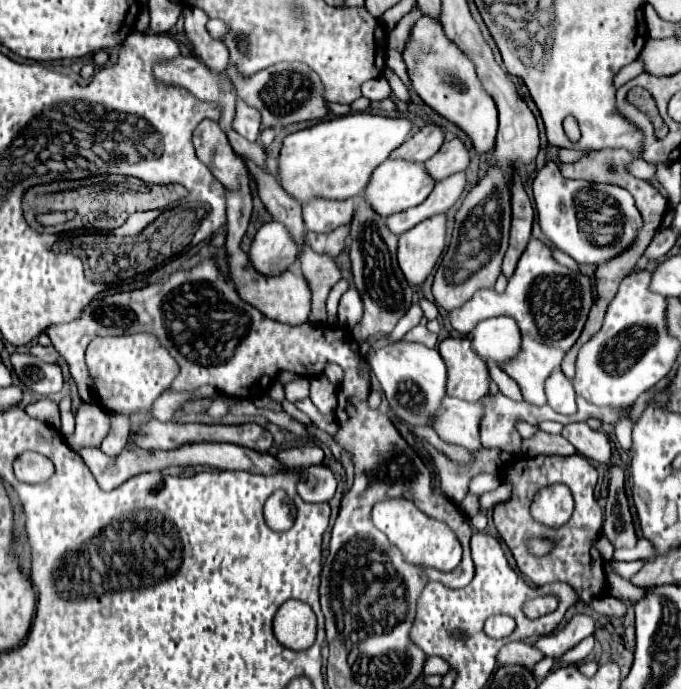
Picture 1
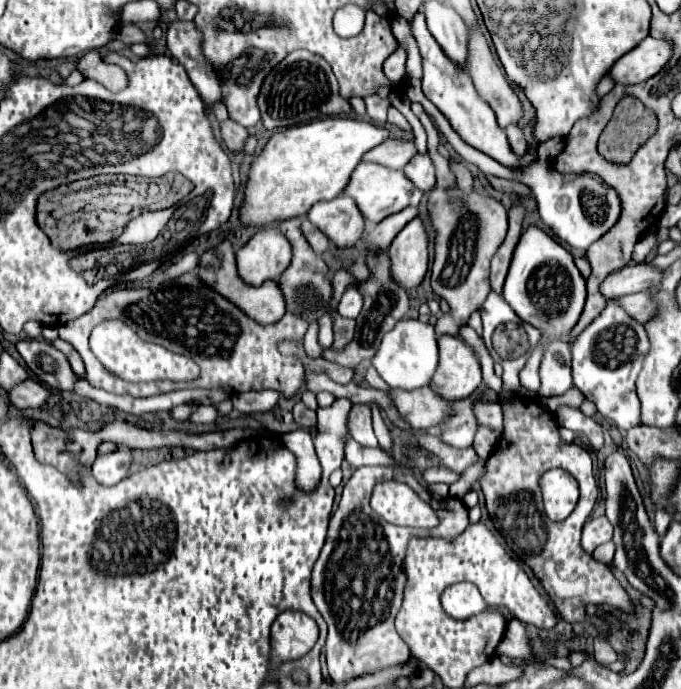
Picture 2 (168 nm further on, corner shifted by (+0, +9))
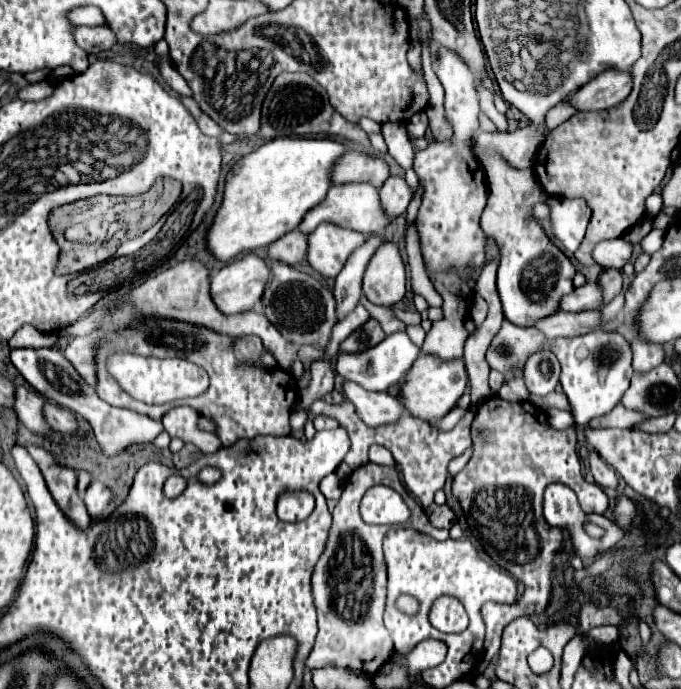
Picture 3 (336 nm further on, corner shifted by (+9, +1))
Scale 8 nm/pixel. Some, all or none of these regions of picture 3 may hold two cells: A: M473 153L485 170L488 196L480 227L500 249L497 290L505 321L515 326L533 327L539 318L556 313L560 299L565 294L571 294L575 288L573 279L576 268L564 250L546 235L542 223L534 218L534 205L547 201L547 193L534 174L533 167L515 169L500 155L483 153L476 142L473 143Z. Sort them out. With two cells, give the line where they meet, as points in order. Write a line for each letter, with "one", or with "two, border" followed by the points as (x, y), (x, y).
A: one

